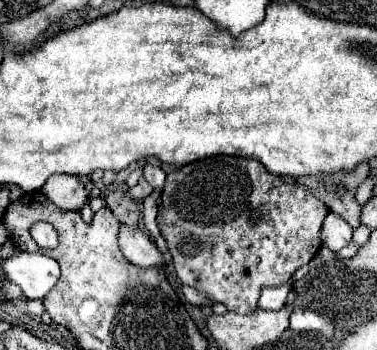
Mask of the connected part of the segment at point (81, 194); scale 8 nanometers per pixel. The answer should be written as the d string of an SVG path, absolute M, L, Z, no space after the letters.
M56 174L54 178L48 178L46 186L42 186L42 192L46 192L46 198L52 200L60 210L80 210L88 202L89 193L76 178L79 177Z

